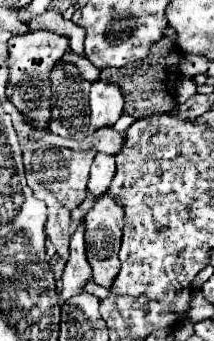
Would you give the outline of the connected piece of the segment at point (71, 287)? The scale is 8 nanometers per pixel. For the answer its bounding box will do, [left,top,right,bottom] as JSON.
[61,224,93,302]

